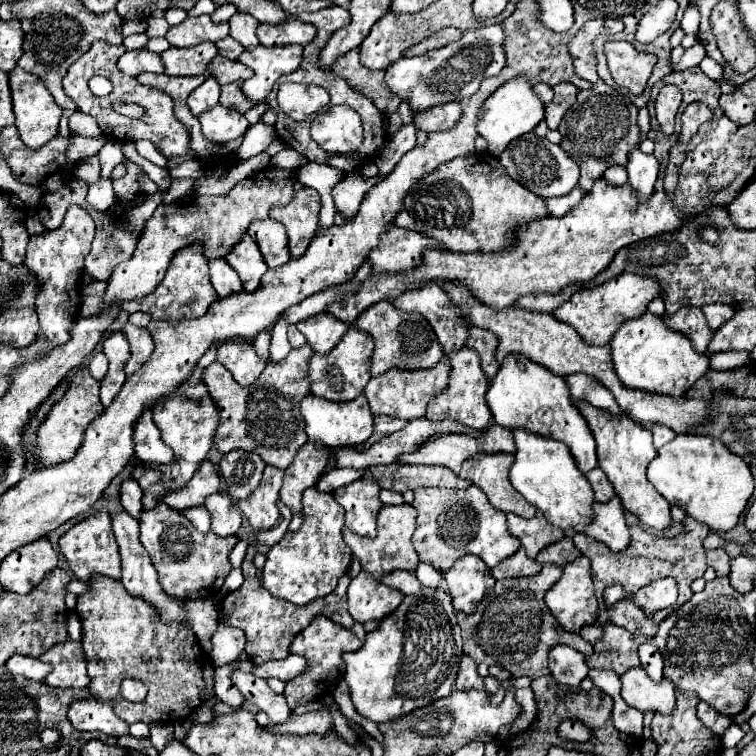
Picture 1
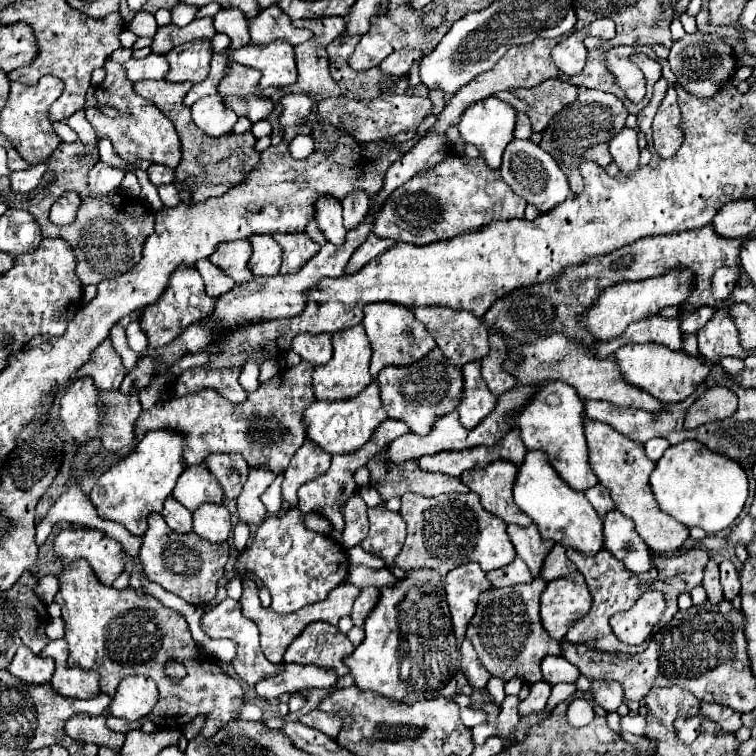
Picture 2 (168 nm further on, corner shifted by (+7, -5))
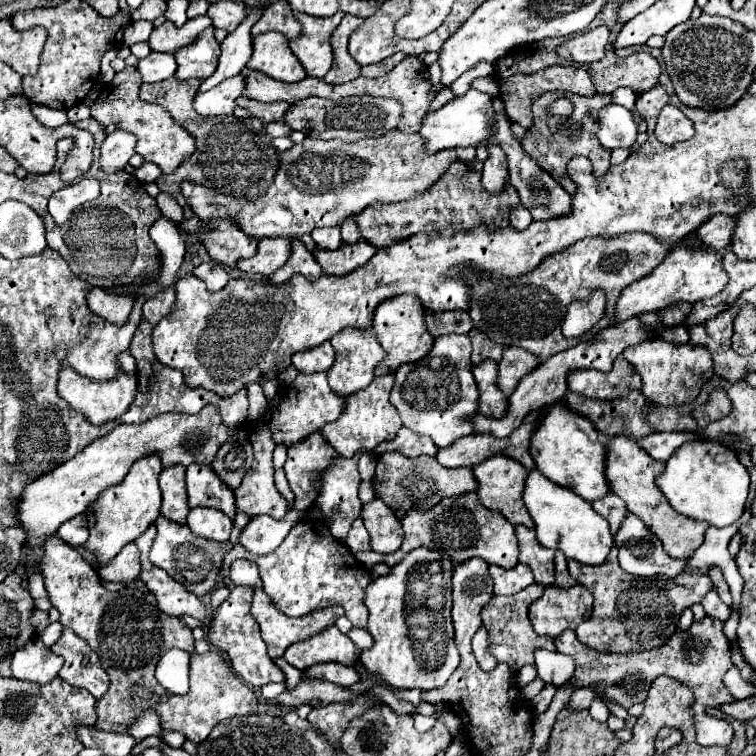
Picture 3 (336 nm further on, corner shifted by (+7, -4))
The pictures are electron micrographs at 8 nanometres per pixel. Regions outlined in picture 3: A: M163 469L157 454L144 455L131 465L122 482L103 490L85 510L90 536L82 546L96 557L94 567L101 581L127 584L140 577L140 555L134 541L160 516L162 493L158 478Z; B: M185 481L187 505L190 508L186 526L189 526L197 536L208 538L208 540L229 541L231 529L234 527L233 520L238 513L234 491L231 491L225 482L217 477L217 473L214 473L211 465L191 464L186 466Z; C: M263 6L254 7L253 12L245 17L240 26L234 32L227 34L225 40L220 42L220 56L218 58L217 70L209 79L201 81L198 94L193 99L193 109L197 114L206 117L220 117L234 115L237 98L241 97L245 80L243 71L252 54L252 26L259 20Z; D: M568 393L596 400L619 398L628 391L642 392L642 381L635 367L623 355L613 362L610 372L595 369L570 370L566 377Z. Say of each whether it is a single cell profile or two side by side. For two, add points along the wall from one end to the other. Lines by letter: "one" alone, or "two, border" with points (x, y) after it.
A: two, border (133, 542), (130, 541), (124, 545), (108, 561), (97, 562)
B: two, border (190, 509), (197, 506), (215, 507), (233, 519)
C: two, border (242, 74), (232, 75), (205, 91), (198, 93)
D: one

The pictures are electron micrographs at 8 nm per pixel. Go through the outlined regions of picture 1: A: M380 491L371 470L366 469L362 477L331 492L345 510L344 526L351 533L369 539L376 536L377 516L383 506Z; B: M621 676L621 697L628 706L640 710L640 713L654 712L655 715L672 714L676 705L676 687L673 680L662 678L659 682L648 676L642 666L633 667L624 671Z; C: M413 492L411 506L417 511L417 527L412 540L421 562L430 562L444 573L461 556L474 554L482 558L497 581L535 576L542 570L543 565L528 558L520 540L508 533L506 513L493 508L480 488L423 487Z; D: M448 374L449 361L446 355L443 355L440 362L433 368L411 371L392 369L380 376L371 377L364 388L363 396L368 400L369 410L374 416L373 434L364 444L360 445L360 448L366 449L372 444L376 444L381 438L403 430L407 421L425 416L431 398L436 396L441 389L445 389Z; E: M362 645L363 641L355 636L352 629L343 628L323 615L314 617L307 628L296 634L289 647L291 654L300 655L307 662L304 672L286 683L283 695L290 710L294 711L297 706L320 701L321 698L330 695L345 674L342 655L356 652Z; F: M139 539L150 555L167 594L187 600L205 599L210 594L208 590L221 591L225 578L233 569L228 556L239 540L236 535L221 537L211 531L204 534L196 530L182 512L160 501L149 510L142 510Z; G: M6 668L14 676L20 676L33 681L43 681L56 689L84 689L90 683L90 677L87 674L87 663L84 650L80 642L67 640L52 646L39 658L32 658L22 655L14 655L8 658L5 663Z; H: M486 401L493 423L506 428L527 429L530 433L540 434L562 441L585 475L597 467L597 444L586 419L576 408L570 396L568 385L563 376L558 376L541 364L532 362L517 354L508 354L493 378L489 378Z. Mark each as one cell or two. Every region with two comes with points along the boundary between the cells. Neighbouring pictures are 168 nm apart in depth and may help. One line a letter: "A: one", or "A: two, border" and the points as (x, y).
A: one
B: one
C: two, border (520, 547), (505, 557), (491, 569)
D: two, border (374, 416), (385, 414), (407, 420)
E: one
F: one
G: two, border (38, 659), (50, 668), (42, 680)
H: one

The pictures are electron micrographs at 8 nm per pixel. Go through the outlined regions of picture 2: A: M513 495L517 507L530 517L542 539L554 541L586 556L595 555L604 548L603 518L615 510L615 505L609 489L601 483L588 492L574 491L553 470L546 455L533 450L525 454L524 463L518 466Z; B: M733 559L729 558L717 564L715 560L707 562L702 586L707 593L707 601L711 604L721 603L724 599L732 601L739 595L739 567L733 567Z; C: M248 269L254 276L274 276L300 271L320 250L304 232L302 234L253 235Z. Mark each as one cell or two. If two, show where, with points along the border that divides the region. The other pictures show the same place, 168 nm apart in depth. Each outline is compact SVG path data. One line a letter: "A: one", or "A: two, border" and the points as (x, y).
A: two, border (585, 492), (586, 499), (602, 518)
B: two, border (718, 564), (719, 582), (724, 598)
C: two, border (272, 235), (281, 247), (280, 273)

